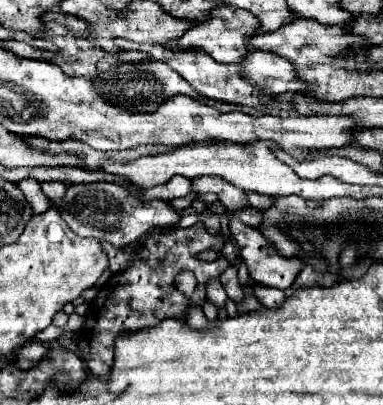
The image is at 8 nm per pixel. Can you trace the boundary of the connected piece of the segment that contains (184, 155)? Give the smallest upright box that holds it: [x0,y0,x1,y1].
[97,140,367,200]

